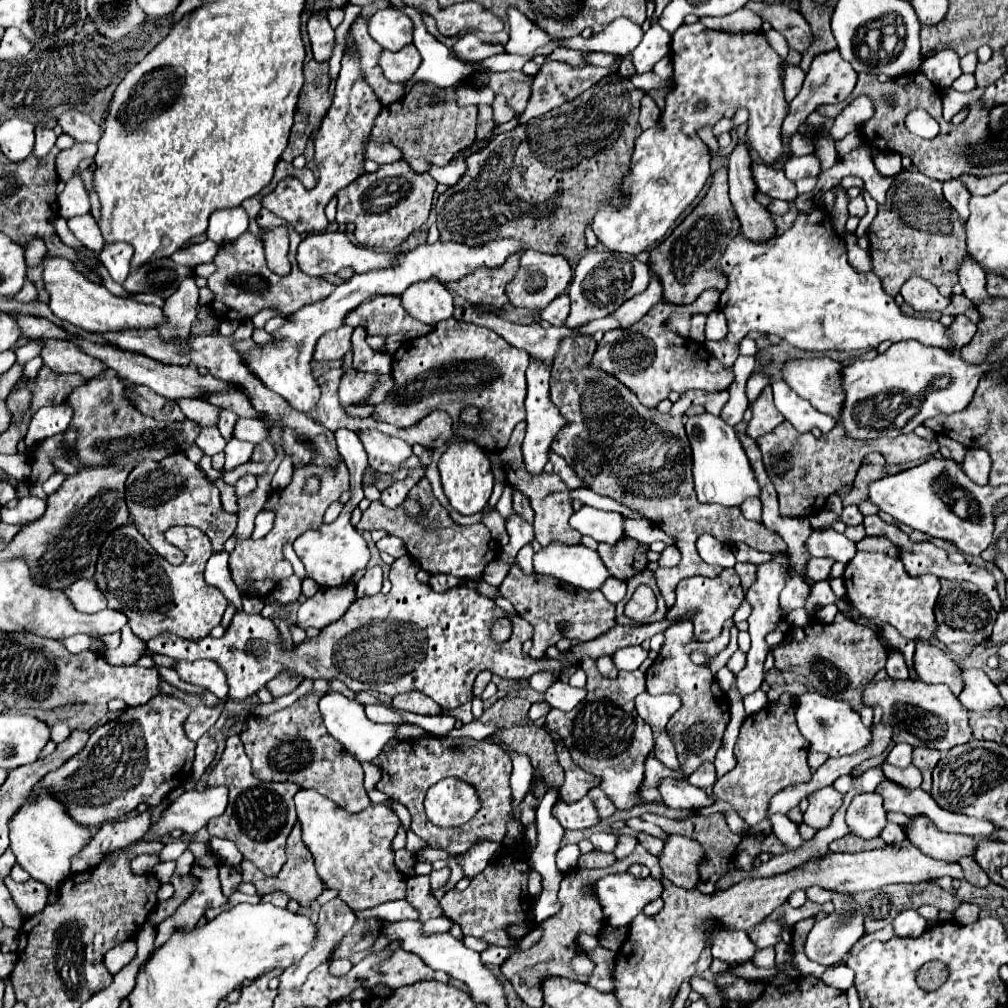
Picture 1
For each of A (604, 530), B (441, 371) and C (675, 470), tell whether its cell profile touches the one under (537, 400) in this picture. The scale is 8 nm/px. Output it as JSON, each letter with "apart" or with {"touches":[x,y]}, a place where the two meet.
{"A":"apart","B":{"touches":[526,390]},"C":{"touches":[556,407]}}

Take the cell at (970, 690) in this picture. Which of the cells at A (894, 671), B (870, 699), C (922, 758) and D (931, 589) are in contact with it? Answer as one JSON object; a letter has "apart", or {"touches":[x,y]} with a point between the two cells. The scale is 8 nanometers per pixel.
{"A":"apart","B":{"touches":[961,703]},"C":"apart","D":"apart"}

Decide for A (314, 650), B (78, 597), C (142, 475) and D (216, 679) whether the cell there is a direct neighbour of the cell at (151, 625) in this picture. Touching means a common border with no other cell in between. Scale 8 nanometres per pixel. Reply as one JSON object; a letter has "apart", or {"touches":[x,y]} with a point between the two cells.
{"A":{"touches":[177,635]},"B":{"touches":[100,591]},"C":{"touches":[172,543]},"D":"apart"}

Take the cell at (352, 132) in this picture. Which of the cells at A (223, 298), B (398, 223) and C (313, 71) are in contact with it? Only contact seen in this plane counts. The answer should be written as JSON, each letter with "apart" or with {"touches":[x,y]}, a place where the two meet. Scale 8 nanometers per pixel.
{"A":{"touches":[294,230]},"B":{"touches":[349,183]},"C":{"touches":[328,108]}}

